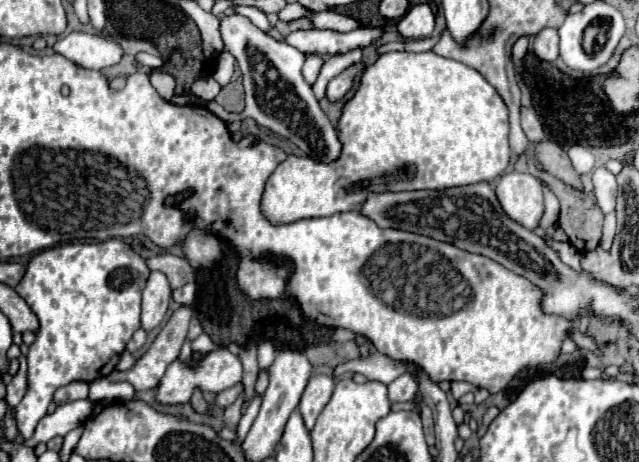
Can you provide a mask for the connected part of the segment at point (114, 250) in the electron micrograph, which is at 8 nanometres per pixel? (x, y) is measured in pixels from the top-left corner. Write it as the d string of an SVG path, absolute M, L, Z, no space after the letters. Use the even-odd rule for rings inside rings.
M122 240L74 241L57 245L34 256L28 264L24 280L16 286L16 292L26 300L28 308L38 318L38 332L34 344L28 348L28 386L22 402L16 406L16 420L22 438L32 438L36 424L46 416L48 404L56 388L70 382L94 382L96 378L108 376L132 334L140 328L140 290L150 270L146 262Z

